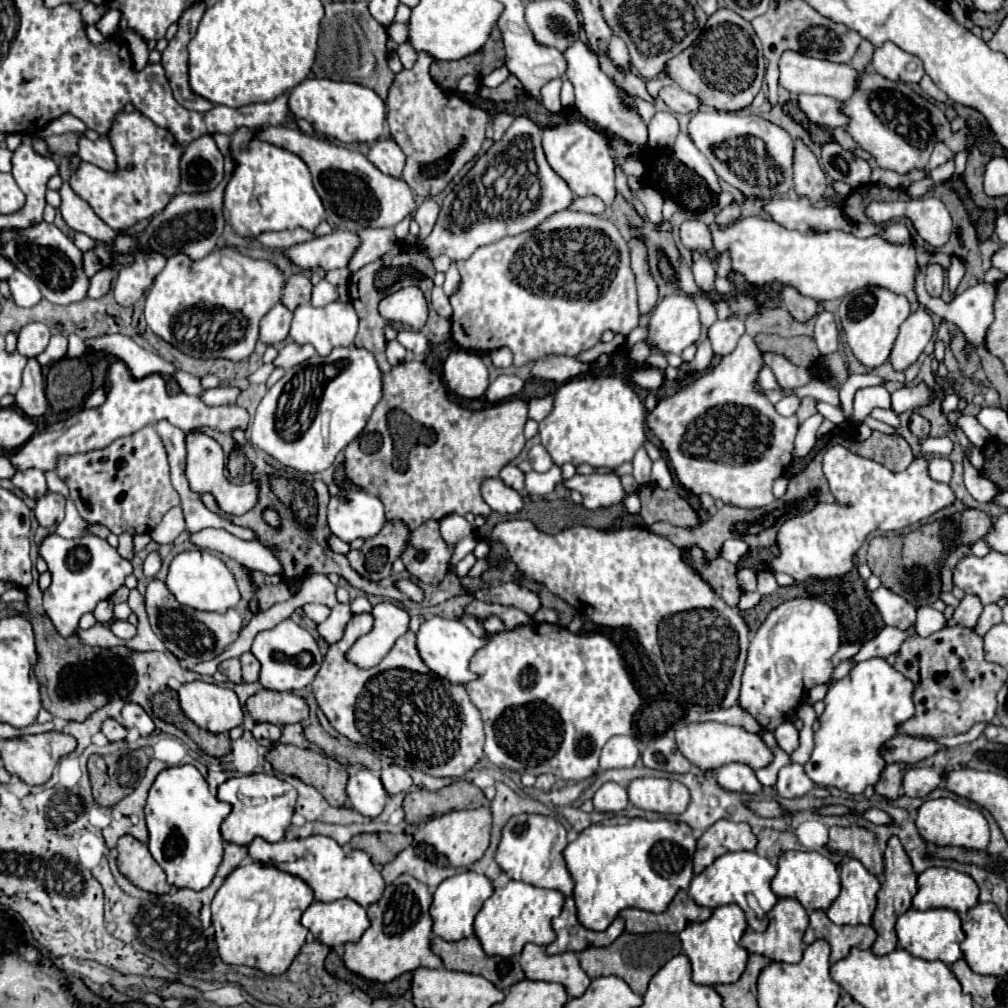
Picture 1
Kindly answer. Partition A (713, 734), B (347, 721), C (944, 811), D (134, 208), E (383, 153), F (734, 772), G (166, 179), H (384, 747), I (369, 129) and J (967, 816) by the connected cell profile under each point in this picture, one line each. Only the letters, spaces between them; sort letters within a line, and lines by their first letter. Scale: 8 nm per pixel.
A
B H
C J
D G
E
F
I

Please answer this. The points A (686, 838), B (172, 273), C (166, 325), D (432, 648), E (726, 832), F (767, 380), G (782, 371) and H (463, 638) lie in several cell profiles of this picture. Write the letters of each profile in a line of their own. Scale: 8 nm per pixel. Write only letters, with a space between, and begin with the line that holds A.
A
B C
D H
E
F
G

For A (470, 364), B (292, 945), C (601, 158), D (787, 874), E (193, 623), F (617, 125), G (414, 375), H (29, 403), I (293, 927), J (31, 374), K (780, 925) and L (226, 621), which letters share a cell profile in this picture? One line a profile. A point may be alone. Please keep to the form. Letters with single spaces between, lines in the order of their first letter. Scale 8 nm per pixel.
A
B I
C
D
E L
F
G
H J
K

